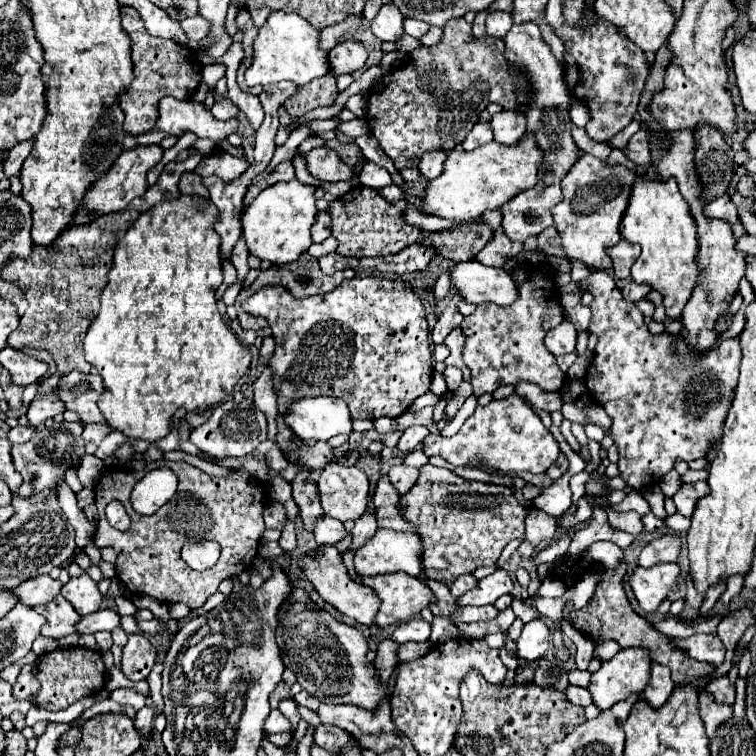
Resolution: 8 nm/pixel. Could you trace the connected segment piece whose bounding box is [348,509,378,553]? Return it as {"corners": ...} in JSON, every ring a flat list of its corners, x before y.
{"corners":[[368,509,368,511,364,513,364,517,360,517,360,519,356,521,356,525,354,525,354,529,352,529,352,543,350,543,348,549,356,553,362,545,366,545,366,543,374,537,376,529,378,529,376,517,374,517,374,513]]}

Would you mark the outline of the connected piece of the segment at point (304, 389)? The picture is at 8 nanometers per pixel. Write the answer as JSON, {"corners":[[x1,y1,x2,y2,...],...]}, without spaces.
{"corners":[[354,277,352,281,342,281,342,285,338,285,336,289,328,291,328,293,320,293,320,295,312,295,312,297,304,297,304,299,296,299,290,295,290,291,282,285,268,285,262,287,260,291,256,291,252,297,248,297,242,303,242,309,248,315,254,317,264,317,272,329,272,337,276,341,276,351,270,359,270,367,274,371,274,389,278,395,278,411,282,415,286,415,290,411,290,405,296,399,302,397,318,397,318,395,328,395,328,397,340,397,348,403,360,403,360,419,378,419,378,417,392,417,396,419,398,415,402,415,416,397,420,397,422,393,426,393,430,389,430,381,432,381,432,351,430,351,430,337,428,337,428,325,426,325,426,311,422,305,422,299,416,295,414,287,408,281,392,281,392,279,378,279,378,277]]}

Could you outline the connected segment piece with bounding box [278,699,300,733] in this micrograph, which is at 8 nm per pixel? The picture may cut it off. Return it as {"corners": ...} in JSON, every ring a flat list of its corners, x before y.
{"corners":[[294,699,280,701,280,707,278,709,290,719,290,723,292,723,292,731,290,733,294,733,296,727,298,727,298,721,300,721,300,715,298,715,298,709,296,709,296,701]]}

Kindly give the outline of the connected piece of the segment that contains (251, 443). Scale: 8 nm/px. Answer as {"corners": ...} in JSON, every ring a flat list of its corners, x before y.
{"corners":[[228,399,218,409,212,411,206,423,202,423,198,429,190,433,190,441,204,453,212,457,246,457,250,455,262,441,266,441,266,417,260,409,256,409,252,399,244,399,240,403]]}

